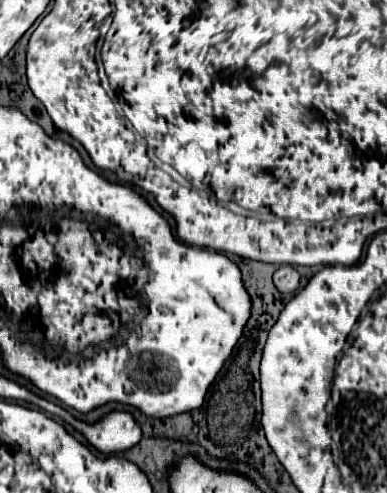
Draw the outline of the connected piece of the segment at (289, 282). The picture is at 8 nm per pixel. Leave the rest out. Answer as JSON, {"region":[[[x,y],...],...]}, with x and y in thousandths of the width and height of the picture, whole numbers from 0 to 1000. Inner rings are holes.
{"region":[[[724,540],[708,552],[708,580],[724,592],[760,592],[775,576],[775,556],[755,540]]]}

